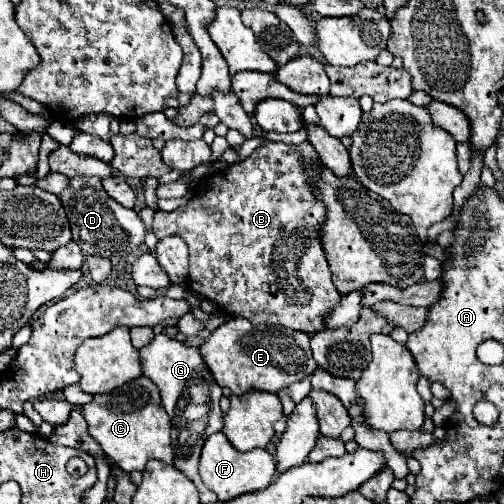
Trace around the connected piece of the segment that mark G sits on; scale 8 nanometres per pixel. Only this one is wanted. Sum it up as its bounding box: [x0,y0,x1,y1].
[140,333,222,503]

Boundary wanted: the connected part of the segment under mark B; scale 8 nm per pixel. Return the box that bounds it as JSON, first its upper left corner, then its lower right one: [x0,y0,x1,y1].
[152,141,340,333]

